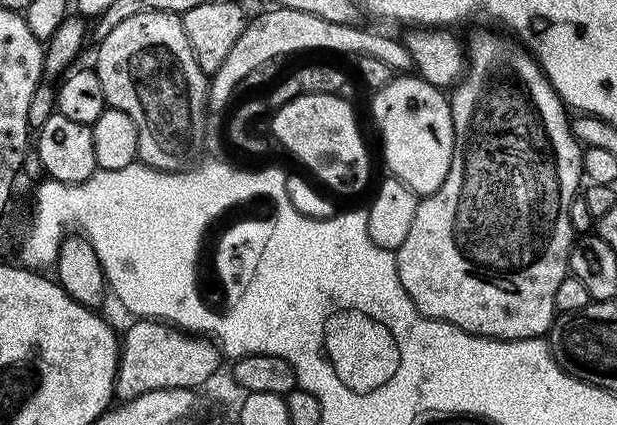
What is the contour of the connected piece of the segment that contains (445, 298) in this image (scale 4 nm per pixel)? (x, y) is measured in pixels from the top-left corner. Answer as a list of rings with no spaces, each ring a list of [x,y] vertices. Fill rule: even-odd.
[[[475,30],[471,34],[471,39],[466,39],[466,69],[449,94],[455,133],[455,147],[453,160],[449,164],[449,176],[445,176],[445,184],[441,184],[437,192],[419,198],[417,216],[413,216],[413,228],[409,228],[409,236],[405,236],[405,244],[401,244],[398,250],[394,251],[395,263],[397,276],[405,292],[409,292],[413,304],[424,318],[448,322],[461,328],[466,334],[477,335],[478,338],[500,340],[537,338],[550,331],[551,324],[557,317],[555,308],[557,287],[561,285],[561,280],[569,276],[567,261],[573,241],[569,208],[581,190],[579,182],[581,183],[583,178],[583,150],[580,141],[571,131],[568,107],[547,79],[547,74],[537,59],[514,37],[503,32],[498,33],[494,34],[491,30]]]

